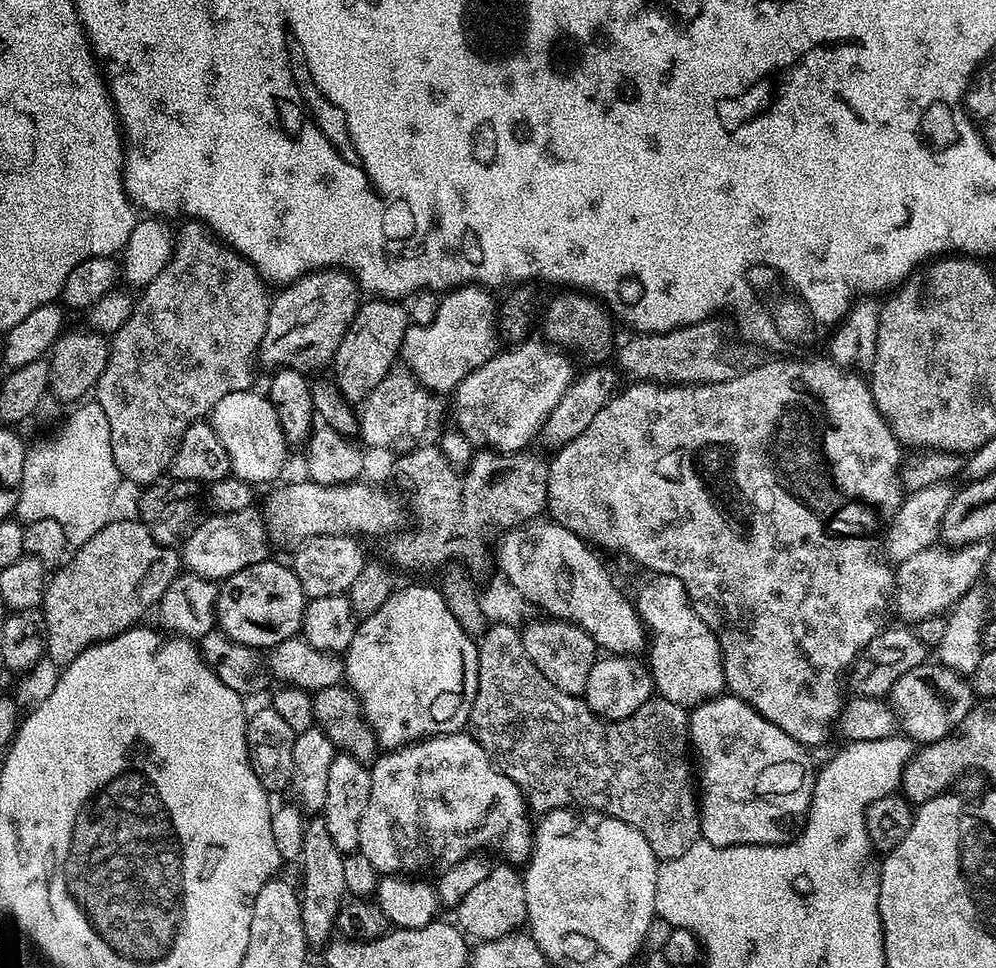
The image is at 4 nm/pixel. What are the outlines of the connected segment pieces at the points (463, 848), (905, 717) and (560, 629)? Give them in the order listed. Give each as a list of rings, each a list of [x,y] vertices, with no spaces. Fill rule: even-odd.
[[[467,731],[430,736],[404,748],[385,751],[377,755],[370,771],[370,802],[362,810],[358,850],[380,874],[418,874],[414,872],[427,868],[445,870],[467,856],[483,853],[483,848],[497,848],[504,855],[501,857],[513,866],[524,866],[531,860],[534,824],[528,821],[530,809],[526,797]]]
[[[925,662],[916,668],[912,668],[910,672],[906,672],[893,684],[892,691],[889,692],[888,696],[893,711],[900,721],[901,731],[913,743],[922,746],[932,744],[934,741],[940,741],[948,736],[953,729],[961,724],[966,714],[976,703],[975,689],[971,683],[965,677],[960,676],[959,673],[950,671],[949,668],[939,662]]]
[[[540,618],[544,620],[531,620],[521,629],[523,646],[526,648],[531,661],[538,670],[558,690],[566,693],[583,695],[586,682],[589,681],[590,670],[598,659],[596,643],[578,624],[555,618]]]

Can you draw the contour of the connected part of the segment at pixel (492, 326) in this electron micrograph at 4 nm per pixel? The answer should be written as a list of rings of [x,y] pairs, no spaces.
[[[466,284],[439,297],[439,308],[429,325],[409,323],[402,338],[400,360],[429,393],[451,394],[471,372],[490,362],[497,351],[497,297],[489,289]]]

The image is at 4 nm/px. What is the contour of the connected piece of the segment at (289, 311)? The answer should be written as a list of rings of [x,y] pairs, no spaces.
[[[321,268],[277,292],[280,293],[271,297],[266,334],[258,353],[259,363],[264,363],[268,370],[293,368],[305,374],[312,374],[315,368],[327,369],[338,350],[338,342],[342,342],[342,334],[346,334],[362,303],[356,279],[339,268]]]

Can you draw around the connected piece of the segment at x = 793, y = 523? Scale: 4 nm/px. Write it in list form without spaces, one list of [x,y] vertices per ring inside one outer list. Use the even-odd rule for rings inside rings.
[[[772,358],[769,364],[768,361],[762,362],[754,370],[750,370],[738,378],[730,378],[730,382],[718,382],[717,384],[629,383],[630,386],[625,392],[624,389],[617,391],[611,402],[606,406],[602,406],[602,410],[598,410],[598,415],[595,416],[594,422],[590,422],[590,426],[586,426],[586,430],[582,430],[582,434],[578,434],[578,438],[574,438],[566,446],[558,449],[553,455],[556,457],[551,457],[548,466],[548,507],[546,512],[556,523],[566,526],[571,532],[576,533],[577,536],[585,541],[591,542],[593,545],[601,544],[602,547],[609,548],[612,552],[621,552],[622,555],[629,556],[634,563],[641,564],[644,568],[649,568],[647,570],[649,573],[673,575],[674,578],[678,578],[678,581],[682,582],[682,586],[687,590],[694,610],[717,636],[721,646],[721,656],[724,659],[727,691],[731,695],[737,696],[740,700],[744,700],[755,712],[762,714],[762,718],[774,722],[774,726],[778,726],[778,730],[790,734],[790,738],[794,738],[799,744],[813,746],[812,744],[826,743],[828,735],[834,732],[834,725],[840,718],[841,709],[846,703],[846,695],[844,696],[846,677],[849,675],[853,664],[860,658],[860,653],[863,649],[881,631],[880,615],[887,608],[889,611],[890,601],[893,599],[896,586],[896,574],[893,565],[882,555],[881,541],[879,539],[875,540],[872,535],[879,530],[880,523],[882,523],[882,528],[885,522],[891,522],[895,518],[896,512],[900,509],[900,504],[904,501],[906,489],[900,483],[900,467],[902,465],[900,451],[902,451],[902,445],[895,434],[892,433],[892,427],[885,422],[882,414],[876,409],[869,381],[865,377],[863,380],[860,377],[863,375],[859,371],[849,370],[845,365],[838,364],[831,358],[823,358],[824,360],[792,359],[796,358]]]

